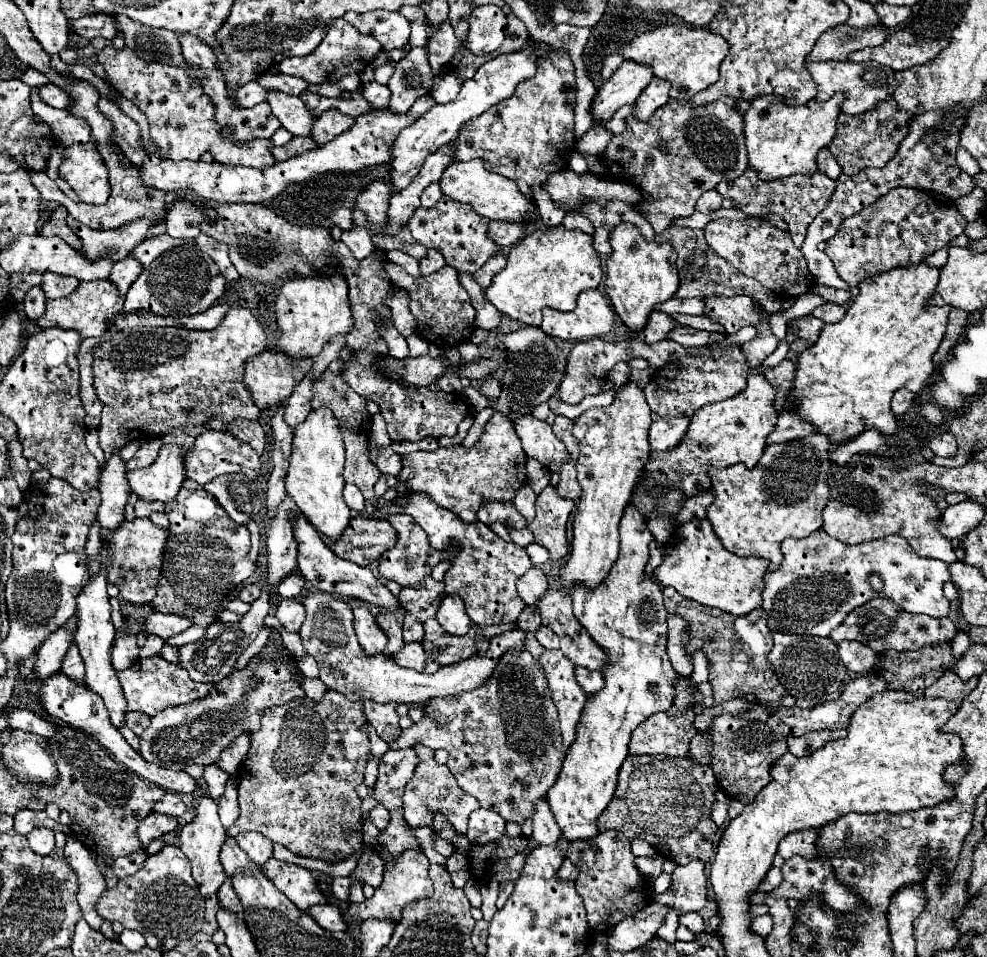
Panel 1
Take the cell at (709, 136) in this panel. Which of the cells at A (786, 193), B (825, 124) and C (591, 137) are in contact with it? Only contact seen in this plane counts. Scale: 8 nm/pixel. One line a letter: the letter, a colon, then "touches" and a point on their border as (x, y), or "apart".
A: touches (741, 173)
B: touches (744, 136)
C: touches (606, 146)

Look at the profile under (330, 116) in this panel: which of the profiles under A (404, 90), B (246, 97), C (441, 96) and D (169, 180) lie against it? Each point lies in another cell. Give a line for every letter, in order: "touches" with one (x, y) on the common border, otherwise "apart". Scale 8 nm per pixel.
A: apart
B: apart
C: apart
D: touches (339, 134)

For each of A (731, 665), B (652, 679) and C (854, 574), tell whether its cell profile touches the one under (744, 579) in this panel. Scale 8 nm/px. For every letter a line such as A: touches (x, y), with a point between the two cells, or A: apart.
A: touches (709, 606)
B: touches (657, 580)
C: touches (762, 588)

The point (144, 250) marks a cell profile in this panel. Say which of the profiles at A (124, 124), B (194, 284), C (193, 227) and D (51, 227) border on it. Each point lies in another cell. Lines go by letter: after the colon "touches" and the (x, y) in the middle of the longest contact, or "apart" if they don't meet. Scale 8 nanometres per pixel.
A: apart
B: touches (168, 250)
C: touches (177, 237)
D: apart

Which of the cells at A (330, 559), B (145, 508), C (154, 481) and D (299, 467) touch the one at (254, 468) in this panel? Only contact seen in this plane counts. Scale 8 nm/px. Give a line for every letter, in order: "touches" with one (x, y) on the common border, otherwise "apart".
A: apart
B: apart
C: touches (184, 464)
D: apart

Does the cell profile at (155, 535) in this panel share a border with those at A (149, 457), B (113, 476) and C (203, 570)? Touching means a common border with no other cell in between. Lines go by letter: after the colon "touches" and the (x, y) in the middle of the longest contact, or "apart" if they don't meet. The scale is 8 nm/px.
A: apart
B: touches (116, 530)
C: touches (162, 566)

